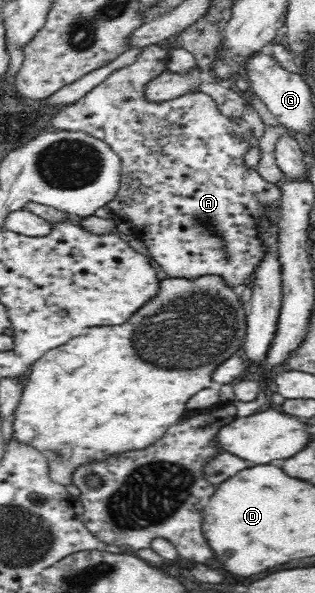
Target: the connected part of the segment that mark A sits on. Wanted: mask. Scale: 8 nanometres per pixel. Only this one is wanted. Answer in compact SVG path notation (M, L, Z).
M155 44L143 47L135 57L134 61L127 63L125 66L116 68L111 71L111 74L101 82L93 91L90 91L84 98L81 98L76 104L69 107L63 107L59 110L50 123L52 128L55 129L69 129L73 131L85 131L94 138L103 140L106 144L113 148L114 152L121 157L121 186L117 190L117 196L113 202L107 204L115 215L118 221L127 221L133 224L134 232L141 238L149 250L149 256L158 269L166 272L169 277L185 277L195 278L201 275L219 275L223 277L223 281L227 281L233 288L241 289L247 283L252 282L253 271L260 264L261 260L265 258L267 252L267 245L261 237L259 226L264 224L264 219L270 214L270 211L275 211L280 198L282 190L279 184L268 182L259 174L257 167L247 165L245 163L245 154L252 148L249 144L249 132L243 131L243 128L236 123L236 121L223 116L217 109L216 103L213 101L209 94L199 93L195 96L179 96L174 100L169 100L161 105L155 103L147 103L145 101L145 84L149 84L149 80L153 80L161 73L167 70L167 59L169 58L170 51L167 48L162 48Z

